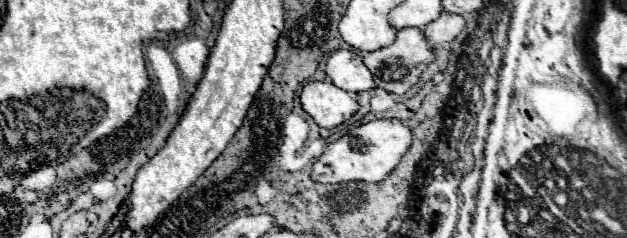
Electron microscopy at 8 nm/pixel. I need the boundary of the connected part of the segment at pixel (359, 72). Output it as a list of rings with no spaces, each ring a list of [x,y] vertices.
[[[336,50],[330,54],[326,62],[326,76],[332,84],[346,92],[364,92],[372,90],[376,84],[372,80],[370,70],[364,66],[358,52],[352,50]]]

